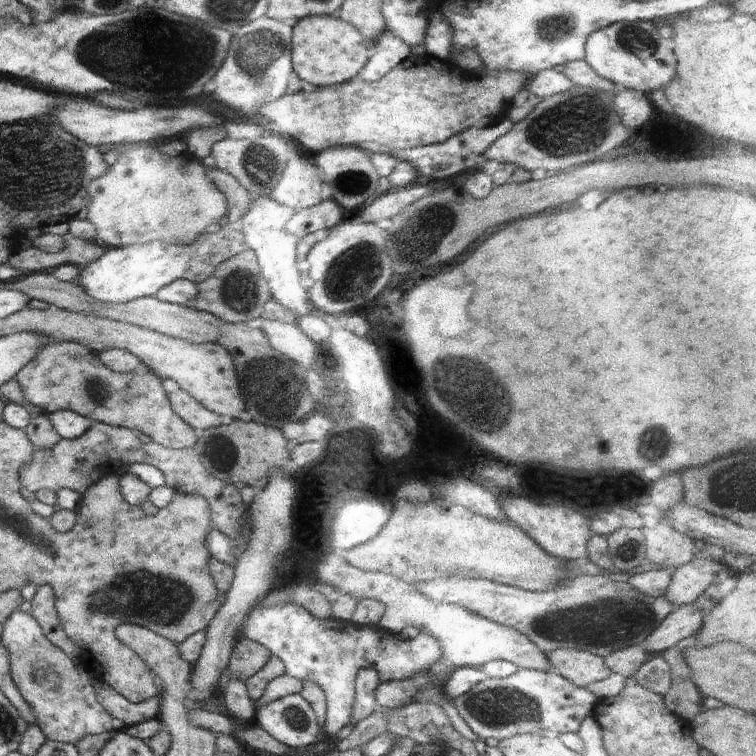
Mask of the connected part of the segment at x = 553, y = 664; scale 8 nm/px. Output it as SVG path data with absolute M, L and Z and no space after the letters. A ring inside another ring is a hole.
M555 648L546 653L550 668L579 687L608 677L610 670L598 655L577 648Z

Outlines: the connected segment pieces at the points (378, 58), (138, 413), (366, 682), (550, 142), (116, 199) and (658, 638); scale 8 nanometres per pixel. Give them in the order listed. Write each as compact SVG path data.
M382 34L376 42L376 54L368 60L364 70L360 72L362 80L380 80L388 70L392 70L398 62L410 56L410 48L396 38L394 34Z
M53 340L16 373L15 379L26 402L48 414L61 410L74 411L98 422L138 430L170 448L188 448L196 444L194 430L172 412L162 380L154 372L118 374L96 358L86 346L76 342Z
M361 670L357 672L355 703L351 712L351 720L354 720L354 718L358 718L358 720L366 718L374 710L374 706L377 704L375 692L380 683L379 674L375 670Z
M572 85L570 90L542 100L524 120L514 124L514 128L510 132L506 132L506 136L500 136L486 150L486 158L488 160L500 160L500 162L514 162L514 164L518 164L526 170L536 170L536 168L566 170L566 168L572 168L572 166L578 166L578 164L600 160L606 152L620 146L630 134L632 134L632 130L622 124L620 114L614 108L612 93L608 94L608 92L602 92L602 90Z
M140 146L128 148L122 152L116 164L108 168L108 172L88 186L88 194L92 196L88 218L98 232L98 240L110 248L128 246L134 242L148 242L148 240L170 240L180 244L190 244L210 226L214 226L224 216L224 202L226 196L206 178L206 168L184 156L164 156L156 148Z
M694 604L674 608L670 616L664 618L664 622L656 628L656 632L650 634L650 638L646 640L646 650L660 654L676 646L682 638L694 636L694 632L702 628L705 616L706 614L702 616L702 612Z

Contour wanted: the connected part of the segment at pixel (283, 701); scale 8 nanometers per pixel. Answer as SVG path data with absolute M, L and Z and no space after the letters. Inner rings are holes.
M296 693L256 707L253 723L278 742L298 750L312 744L319 745L319 722L316 720L311 704Z

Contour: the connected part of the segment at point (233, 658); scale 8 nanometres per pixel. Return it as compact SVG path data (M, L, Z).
M247 637L236 642L230 654L228 668L230 668L230 679L238 679L244 683L256 674L273 654L266 647Z

